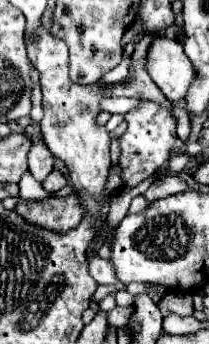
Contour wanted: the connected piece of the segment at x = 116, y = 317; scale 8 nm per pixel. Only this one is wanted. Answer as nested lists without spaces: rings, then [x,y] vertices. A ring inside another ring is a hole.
[[[128,306],[128,308],[114,308],[114,310],[110,310],[110,314],[108,314],[108,324],[114,326],[114,328],[124,328],[124,326],[128,324],[132,312],[134,312],[132,306]]]

